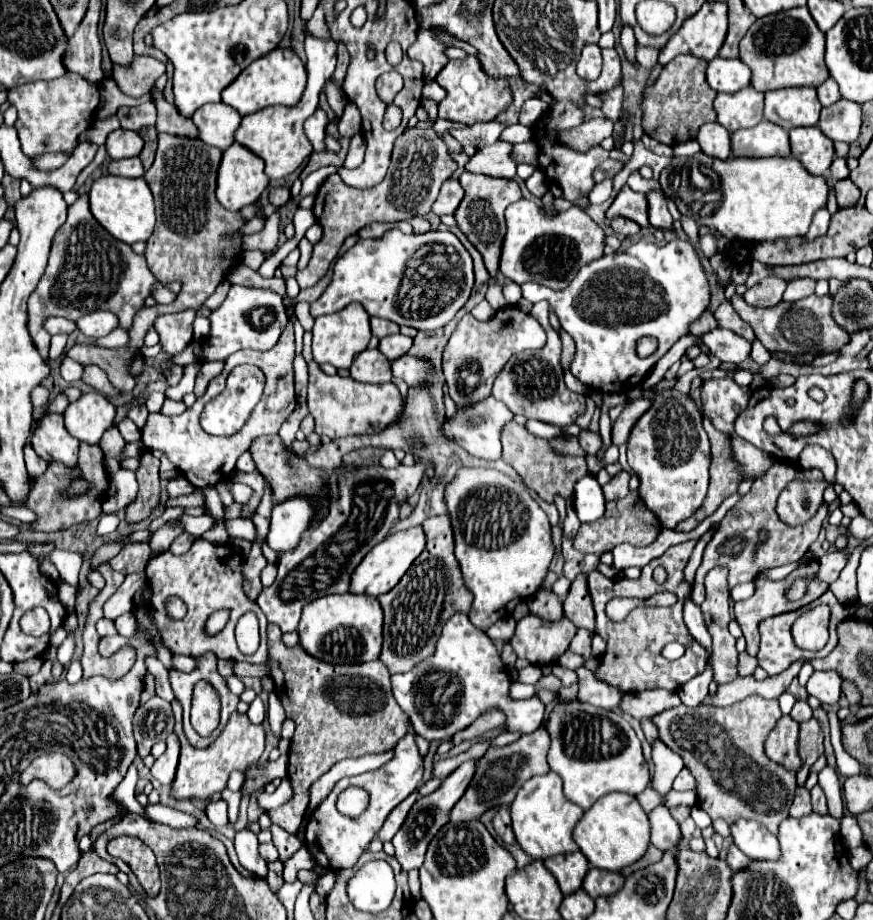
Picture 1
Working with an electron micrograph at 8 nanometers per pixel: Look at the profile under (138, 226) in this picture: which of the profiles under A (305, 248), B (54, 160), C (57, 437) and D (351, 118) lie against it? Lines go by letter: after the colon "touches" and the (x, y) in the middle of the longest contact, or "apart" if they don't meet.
A: apart
B: apart
C: apart
D: apart

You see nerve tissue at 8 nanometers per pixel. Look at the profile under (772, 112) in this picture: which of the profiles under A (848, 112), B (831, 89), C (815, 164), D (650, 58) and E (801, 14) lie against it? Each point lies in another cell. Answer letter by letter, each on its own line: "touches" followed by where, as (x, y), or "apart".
A: touches (819, 116)
B: touches (818, 97)
C: touches (802, 126)
D: apart
E: touches (790, 86)

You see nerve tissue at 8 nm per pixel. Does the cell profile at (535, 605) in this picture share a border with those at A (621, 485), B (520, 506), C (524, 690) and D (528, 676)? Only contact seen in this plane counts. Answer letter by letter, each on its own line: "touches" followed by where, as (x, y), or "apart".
A: apart
B: touches (533, 594)
C: apart
D: apart

